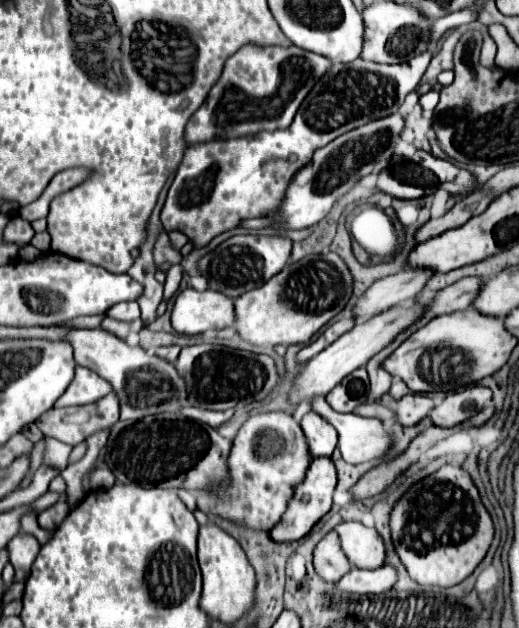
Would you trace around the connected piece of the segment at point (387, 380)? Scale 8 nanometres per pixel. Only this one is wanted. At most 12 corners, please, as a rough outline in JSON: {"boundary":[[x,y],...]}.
{"boundary":[[398,342],[384,348],[368,362],[370,396],[368,402],[378,400],[390,390],[392,376],[384,372],[382,360]]}

